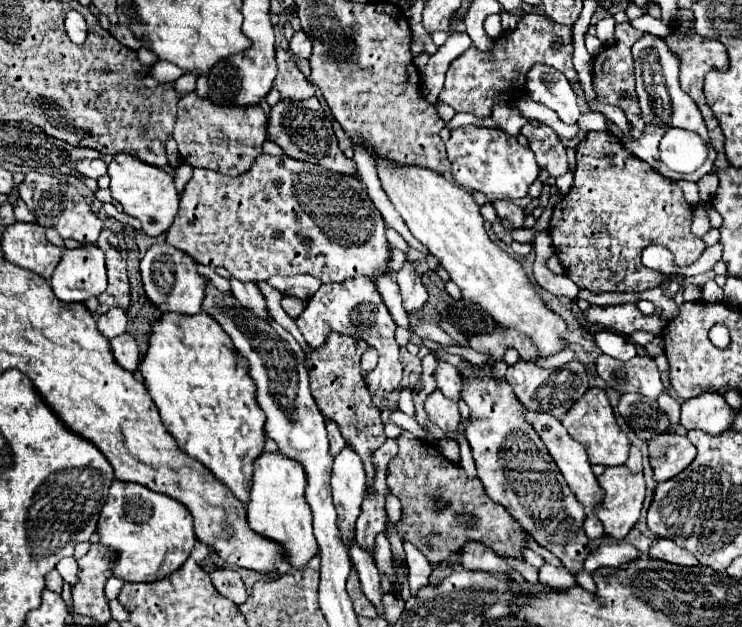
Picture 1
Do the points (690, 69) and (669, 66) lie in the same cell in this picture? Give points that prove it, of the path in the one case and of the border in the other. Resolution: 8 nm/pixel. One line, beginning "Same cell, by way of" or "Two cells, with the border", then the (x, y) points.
Two cells, with the border (665, 39), (669, 50), (679, 58), (679, 82), (681, 88), (691, 96), (703, 115), (711, 140), (710, 147)

